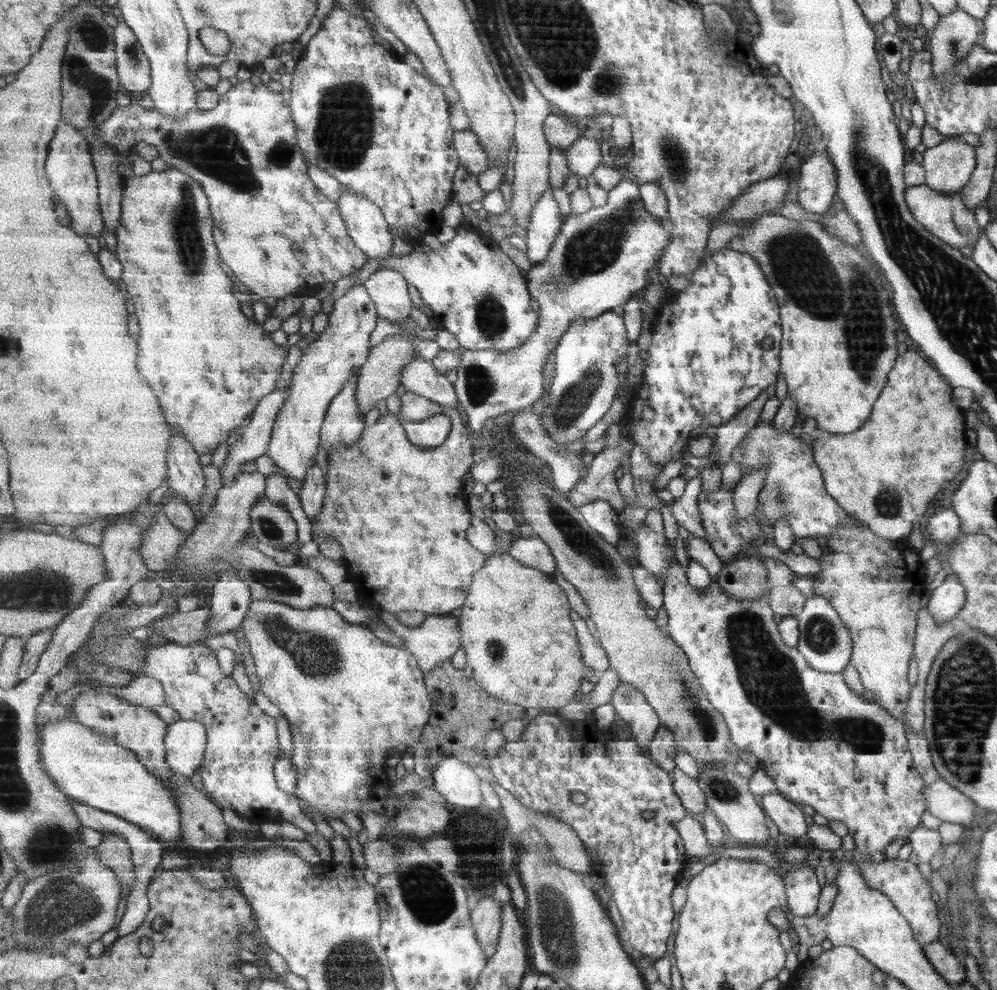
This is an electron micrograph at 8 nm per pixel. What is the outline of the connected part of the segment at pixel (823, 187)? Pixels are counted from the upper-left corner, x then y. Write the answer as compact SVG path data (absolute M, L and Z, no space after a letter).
M815 151L800 168L796 178L797 204L811 214L823 214L836 194L835 169L827 151Z

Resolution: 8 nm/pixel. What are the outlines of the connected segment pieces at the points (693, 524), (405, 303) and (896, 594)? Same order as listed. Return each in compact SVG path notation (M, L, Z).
M696 476L687 483L686 492L681 498L673 498L671 510L680 526L689 533L704 540L704 530L699 520L699 494L701 490L700 476Z
M378 269L363 283L378 308L378 315L398 324L411 316L415 304L409 296L408 280L395 269Z
M849 517L838 529L835 529L825 539L821 540L824 549L820 558L819 573L815 575L792 574L792 584L805 598L821 595L836 610L838 617L849 631L852 647L849 663L858 672L862 687L871 692L873 703L887 711L904 728L905 738L912 763L926 784L935 782L940 776L931 762L927 741L922 733L916 733L904 723L904 711L910 687L907 683L907 662L912 655L912 644L916 629L916 614L926 596L925 585L921 576L924 573L923 563L919 563L917 550L903 541L887 542L871 532L867 525Z

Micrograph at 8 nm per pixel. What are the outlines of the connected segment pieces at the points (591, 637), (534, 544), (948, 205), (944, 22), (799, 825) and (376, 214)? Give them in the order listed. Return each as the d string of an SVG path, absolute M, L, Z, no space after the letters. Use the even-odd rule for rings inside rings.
M572 609L572 619L580 638L583 662L587 669L590 672L604 673L610 667L610 658L607 651L601 646L595 633L589 632L585 619L575 609Z
M518 538L510 546L508 554L511 554L521 564L530 568L541 569L552 576L558 571L556 560L553 557L550 546L538 538Z
M923 183L919 186L906 186L904 201L915 221L921 224L923 229L954 249L960 249L962 246L972 247L981 234L981 229L973 218L973 210L966 208L961 202L959 192L942 194L931 190Z
M955 8L955 11L947 14L943 17L938 17L935 26L929 32L931 37L929 38L929 52L930 63L933 75L943 75L946 72L954 70L954 66L958 62L967 56L970 48L974 46L977 36L979 36L979 24L977 20L974 20L969 14L961 11L959 8Z
M771 792L760 796L760 803L764 814L777 826L780 835L786 834L797 839L806 834L808 825L803 819L801 809L786 796Z
M343 185L338 207L355 244L358 244L358 247L362 248L369 258L384 258L387 261L387 258L392 256L395 236L391 232L382 208L367 197L358 195L347 185Z

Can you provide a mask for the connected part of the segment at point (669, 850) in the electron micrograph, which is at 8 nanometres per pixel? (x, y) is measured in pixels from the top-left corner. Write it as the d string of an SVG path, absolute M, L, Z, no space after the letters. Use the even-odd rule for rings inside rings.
M557 713L540 714L531 719L522 739L506 741L498 753L490 758L487 767L495 780L525 806L537 812L552 814L575 829L593 859L595 872L602 874L611 888L611 898L622 917L628 948L654 961L668 956L672 949L671 934L675 922L671 896L679 884L679 876L685 874L689 859L684 838L677 830L678 822L689 811L674 789L672 775L661 768L637 741L615 739L609 731L605 732L597 726L593 716L588 720L570 721ZM573 792L583 793L587 798L586 803L575 804L571 800Z

